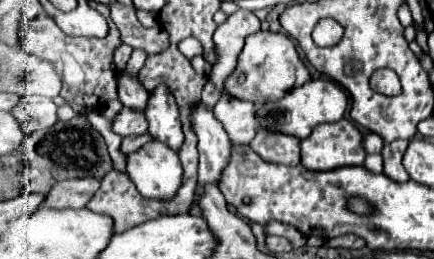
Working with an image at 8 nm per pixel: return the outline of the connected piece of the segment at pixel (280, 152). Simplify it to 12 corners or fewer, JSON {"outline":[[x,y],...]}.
{"outline":[[257,129],[251,149],[271,163],[297,165],[299,139]]}

